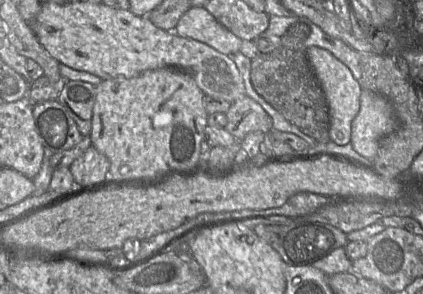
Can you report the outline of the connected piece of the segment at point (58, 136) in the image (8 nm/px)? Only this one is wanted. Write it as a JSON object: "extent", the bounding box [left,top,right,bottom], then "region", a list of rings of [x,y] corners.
{"extent":[33,99,84,154],"region":[[[58,99],[35,103],[33,117],[44,148],[51,150],[53,154],[71,149],[84,137]]]}

